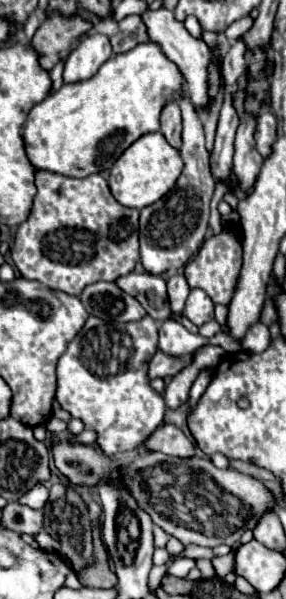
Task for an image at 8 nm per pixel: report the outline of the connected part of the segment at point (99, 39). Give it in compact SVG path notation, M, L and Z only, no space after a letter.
M91 33L85 39L81 39L79 47L71 51L71 55L65 59L63 69L63 81L65 83L77 83L93 77L97 69L113 55L109 39L101 33Z

